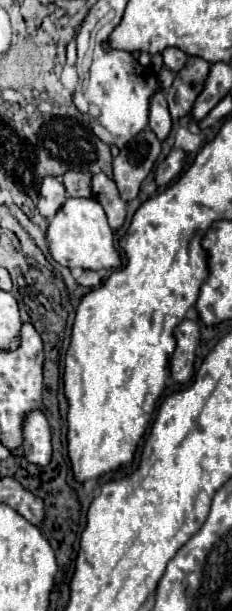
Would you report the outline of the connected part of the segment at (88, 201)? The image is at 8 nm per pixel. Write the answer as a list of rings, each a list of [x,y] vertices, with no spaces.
[[[68,198],[58,214],[48,222],[46,240],[52,258],[66,268],[86,268],[86,270],[100,270],[100,268],[118,268],[120,256],[112,242],[112,230],[106,222],[104,208],[94,198]]]

